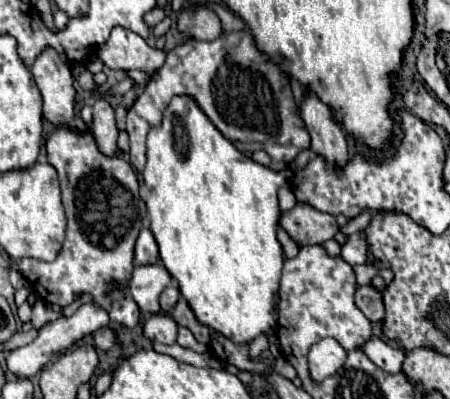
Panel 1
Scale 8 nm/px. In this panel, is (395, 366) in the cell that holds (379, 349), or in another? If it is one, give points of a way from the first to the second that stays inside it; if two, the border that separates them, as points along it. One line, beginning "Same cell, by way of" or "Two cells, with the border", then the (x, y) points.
Same cell, by way of (391, 361)

